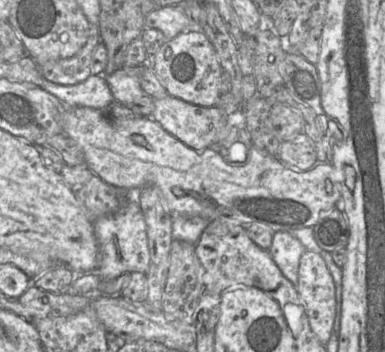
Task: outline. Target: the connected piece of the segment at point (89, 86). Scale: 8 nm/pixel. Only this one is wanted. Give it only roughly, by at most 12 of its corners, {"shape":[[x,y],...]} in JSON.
{"shape":[[102,74],[75,85],[43,77],[40,87],[67,107],[108,112],[114,102]]}

